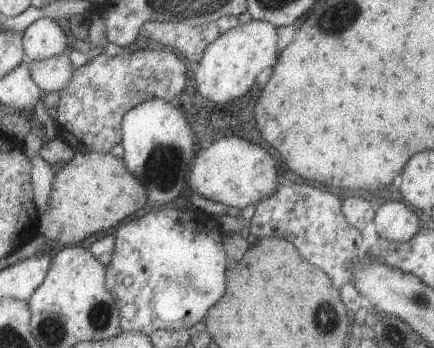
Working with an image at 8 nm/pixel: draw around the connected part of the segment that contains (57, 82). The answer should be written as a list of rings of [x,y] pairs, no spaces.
[[[69,55],[53,56],[46,60],[31,62],[35,83],[39,84],[44,92],[60,92],[74,77],[76,65]]]

